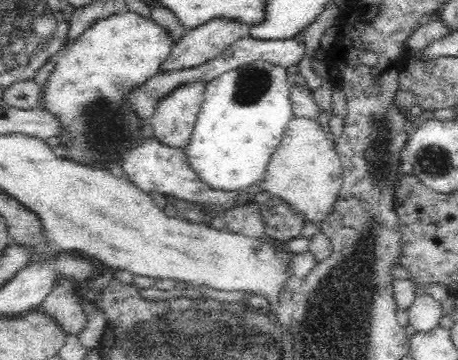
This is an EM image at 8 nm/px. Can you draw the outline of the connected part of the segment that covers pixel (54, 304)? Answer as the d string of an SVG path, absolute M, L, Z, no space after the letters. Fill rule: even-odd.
M60 283L44 299L42 309L66 335L78 335L88 327L89 316L84 313L83 303L74 294L71 283Z

